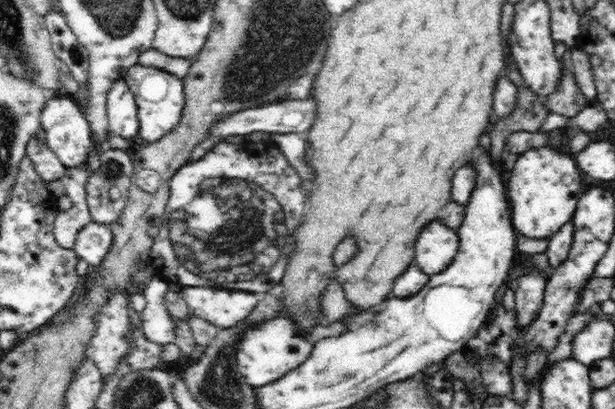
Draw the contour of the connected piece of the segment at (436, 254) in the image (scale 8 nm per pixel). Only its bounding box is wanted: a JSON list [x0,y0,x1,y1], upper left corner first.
[416,220,459,276]

